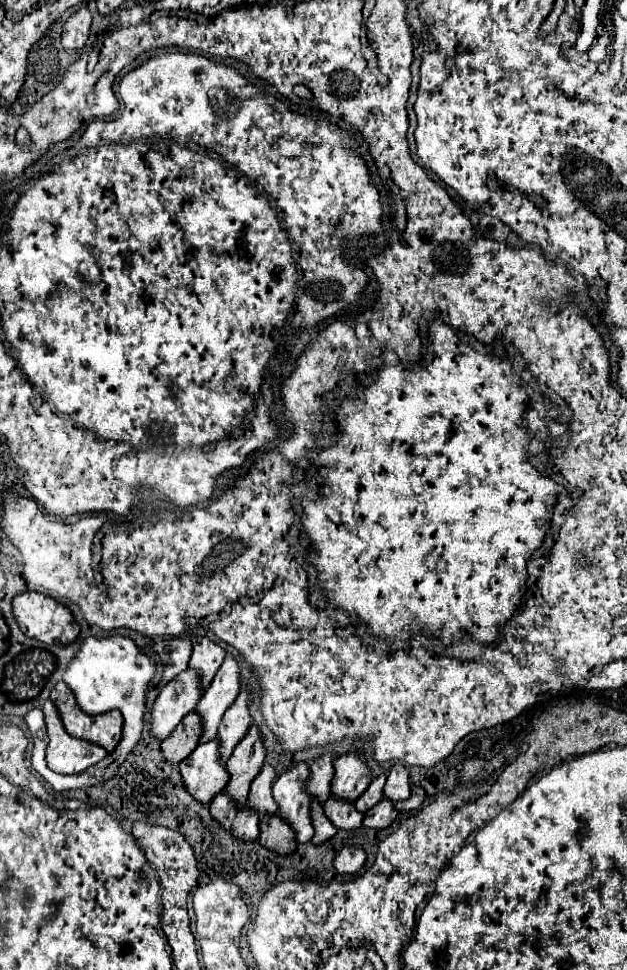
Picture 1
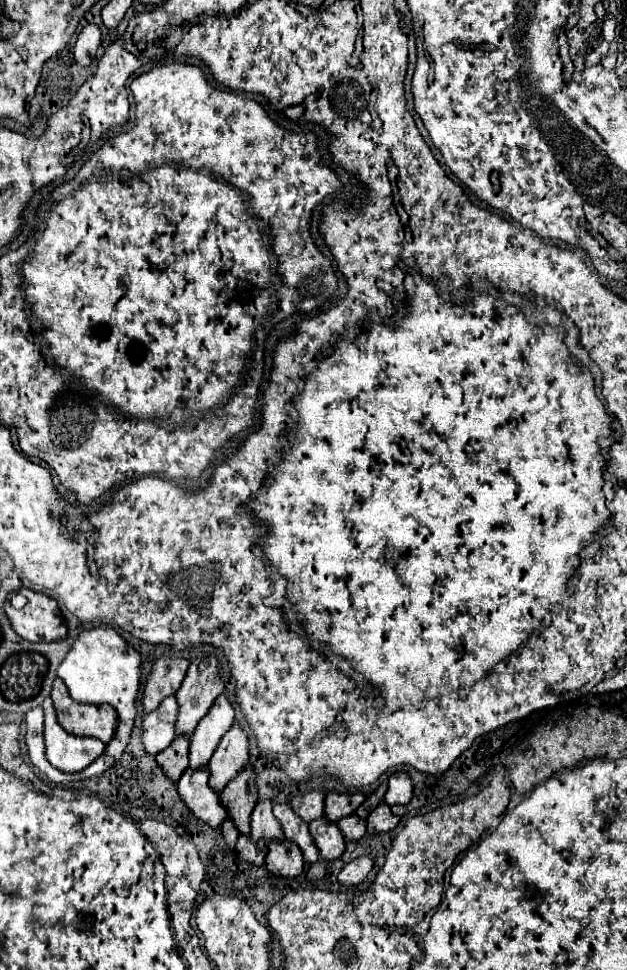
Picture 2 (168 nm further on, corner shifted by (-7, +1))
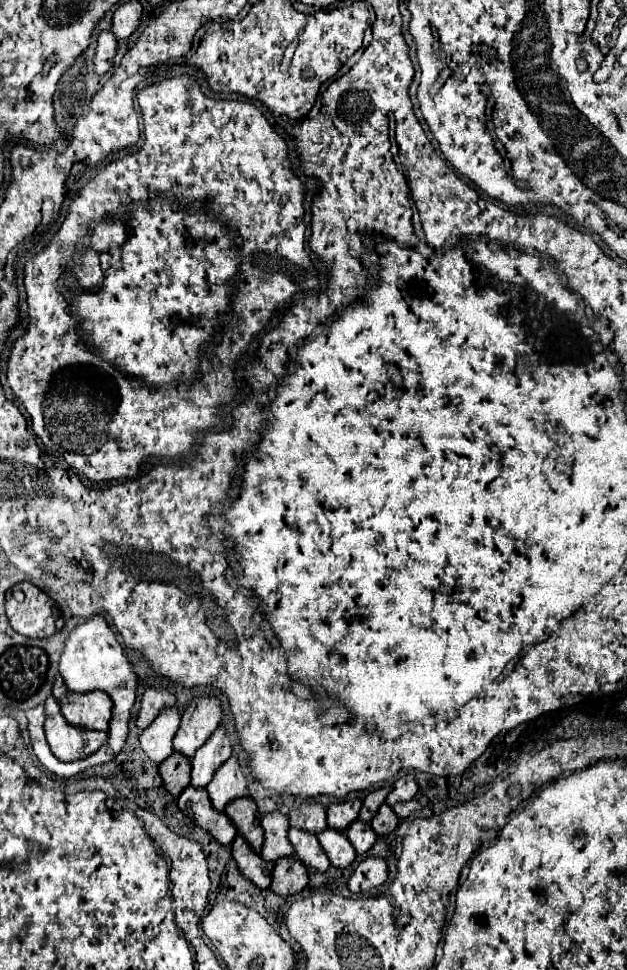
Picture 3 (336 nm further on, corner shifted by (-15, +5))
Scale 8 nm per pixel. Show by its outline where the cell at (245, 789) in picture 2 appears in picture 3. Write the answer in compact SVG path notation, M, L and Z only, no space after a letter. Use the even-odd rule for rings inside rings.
M250 796L238 798L226 806L224 814L230 818L230 822L234 824L238 834L244 840L248 840L252 850L260 852L260 848L264 844L264 830L260 826L260 814L258 814L256 802Z

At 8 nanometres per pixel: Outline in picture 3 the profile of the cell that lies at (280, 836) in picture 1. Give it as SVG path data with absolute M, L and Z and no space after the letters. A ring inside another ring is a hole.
M296 856L276 860L276 866L272 872L272 884L270 884L270 890L274 894L292 896L302 892L306 884L308 884L308 870Z

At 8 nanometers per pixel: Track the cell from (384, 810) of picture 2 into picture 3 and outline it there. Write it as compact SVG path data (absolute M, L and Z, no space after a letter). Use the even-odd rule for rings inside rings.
M388 804L380 806L380 810L376 812L376 816L370 820L370 826L372 830L378 834L378 836L384 836L384 834L390 834L396 826L398 826L398 816L392 812L392 808Z

